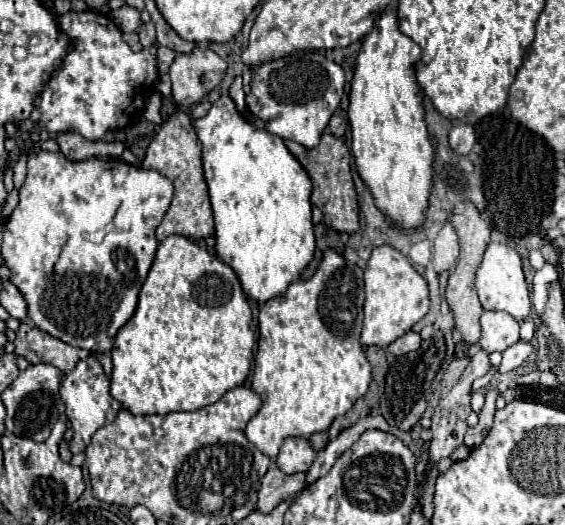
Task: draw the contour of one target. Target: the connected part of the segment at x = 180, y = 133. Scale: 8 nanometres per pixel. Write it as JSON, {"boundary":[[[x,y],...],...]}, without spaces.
{"boundary":[[[177,110],[169,120],[165,120],[153,142],[147,148],[145,160],[141,164],[143,168],[153,168],[167,176],[175,184],[175,196],[173,202],[163,218],[163,222],[157,228],[157,240],[165,240],[171,234],[181,234],[187,238],[209,238],[213,236],[213,212],[209,204],[209,194],[207,194],[207,184],[203,180],[203,164],[201,164],[201,142],[193,130],[191,118],[183,112]]]}

